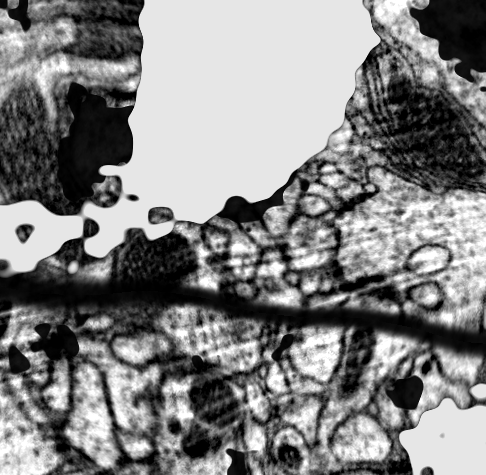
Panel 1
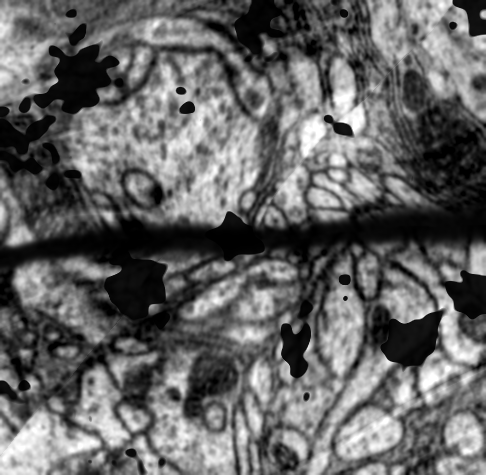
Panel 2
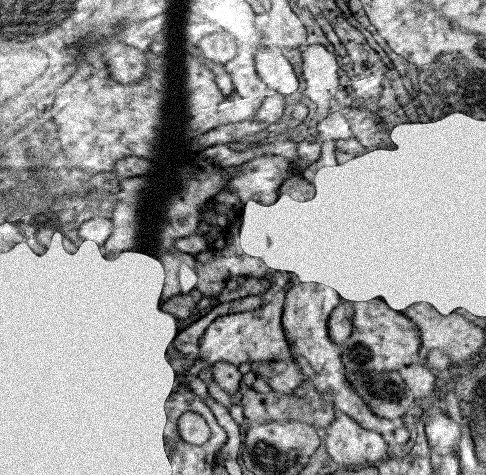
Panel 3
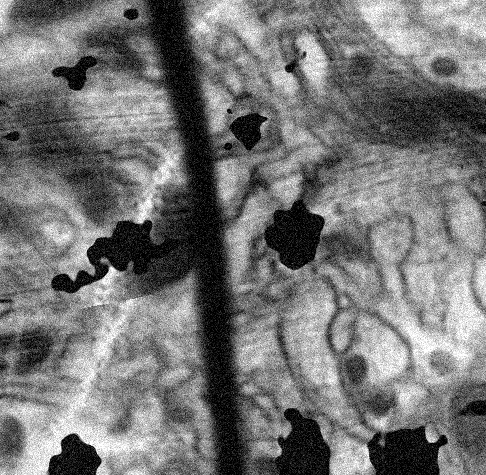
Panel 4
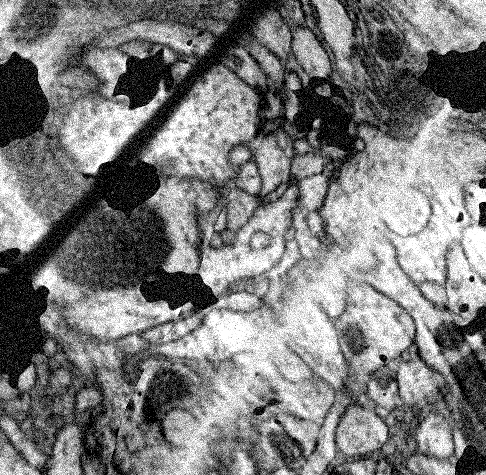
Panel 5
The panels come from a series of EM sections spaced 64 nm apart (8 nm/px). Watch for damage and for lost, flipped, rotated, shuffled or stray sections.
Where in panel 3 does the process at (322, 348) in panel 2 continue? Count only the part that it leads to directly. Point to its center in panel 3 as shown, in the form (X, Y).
(311, 295)

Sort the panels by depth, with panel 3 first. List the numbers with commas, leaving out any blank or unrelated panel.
3, 4, 5, 2, 1

